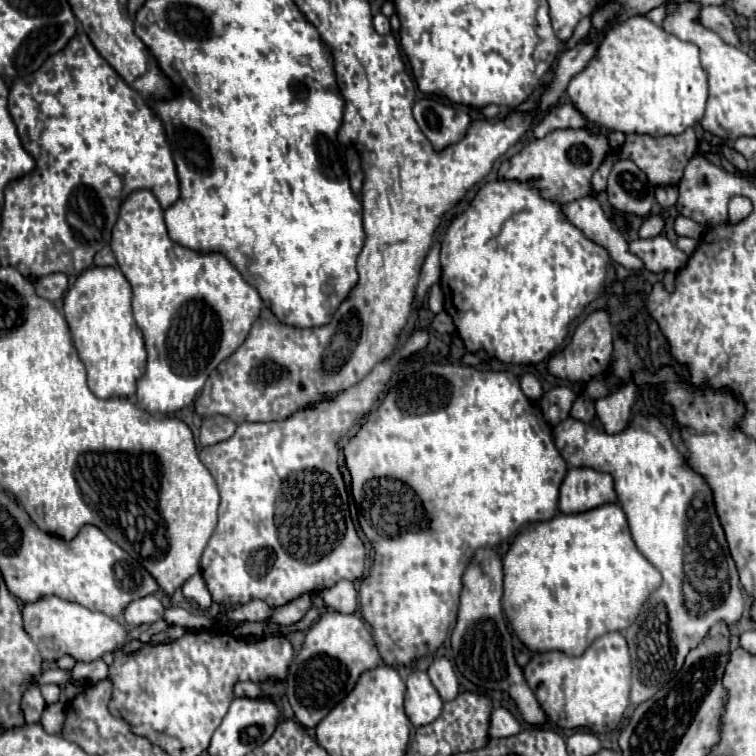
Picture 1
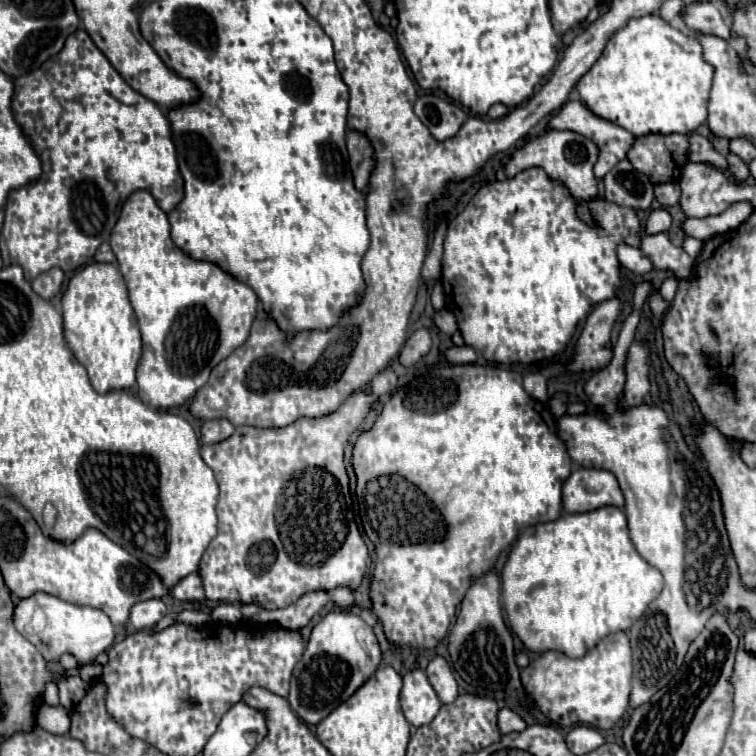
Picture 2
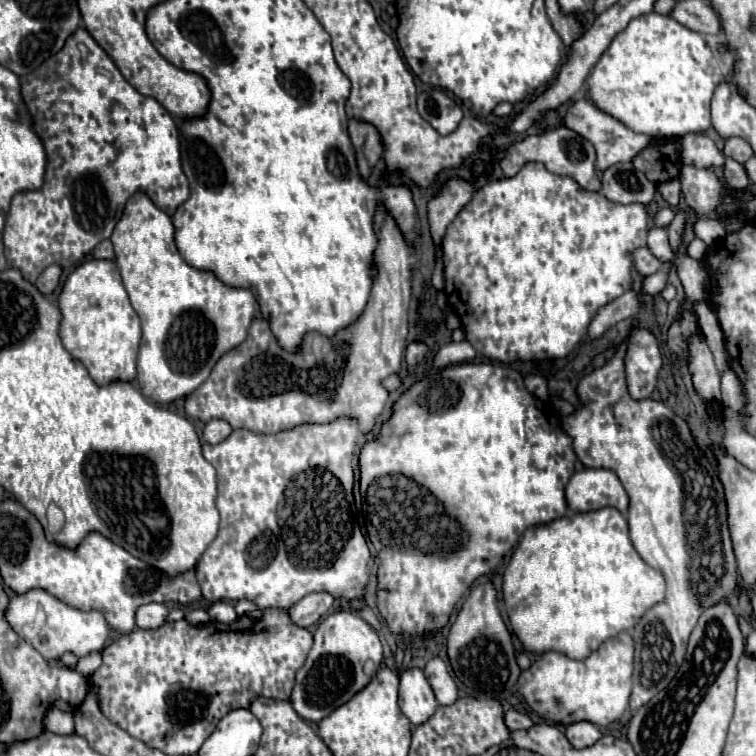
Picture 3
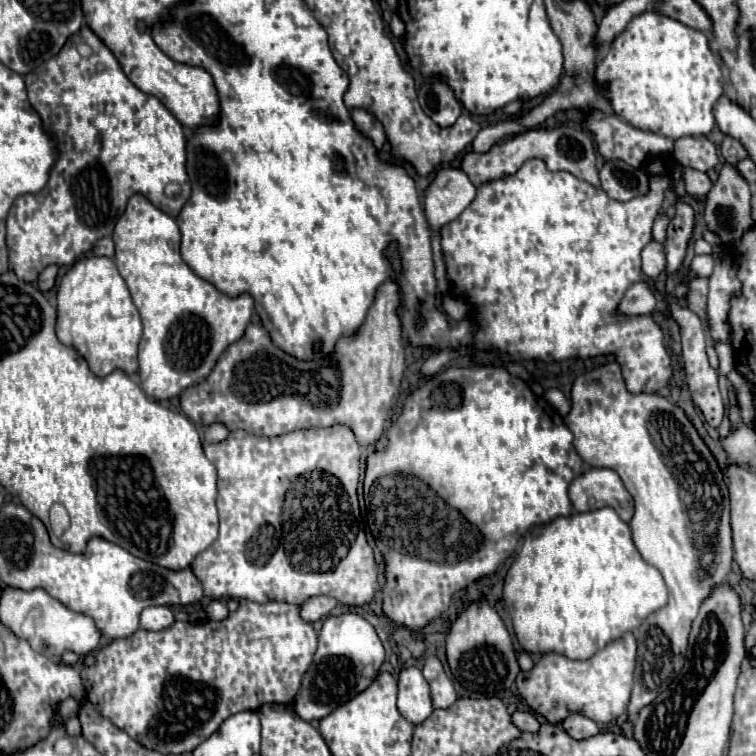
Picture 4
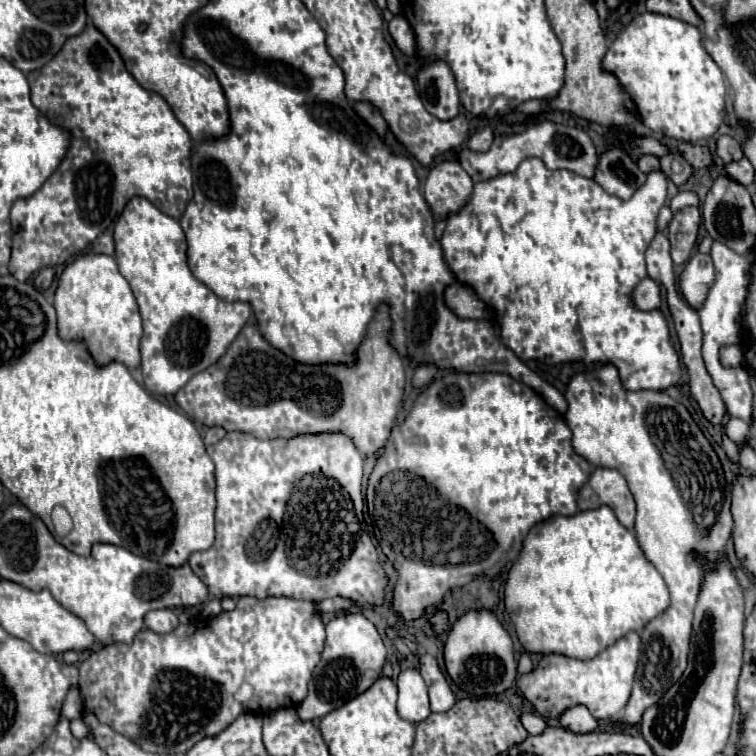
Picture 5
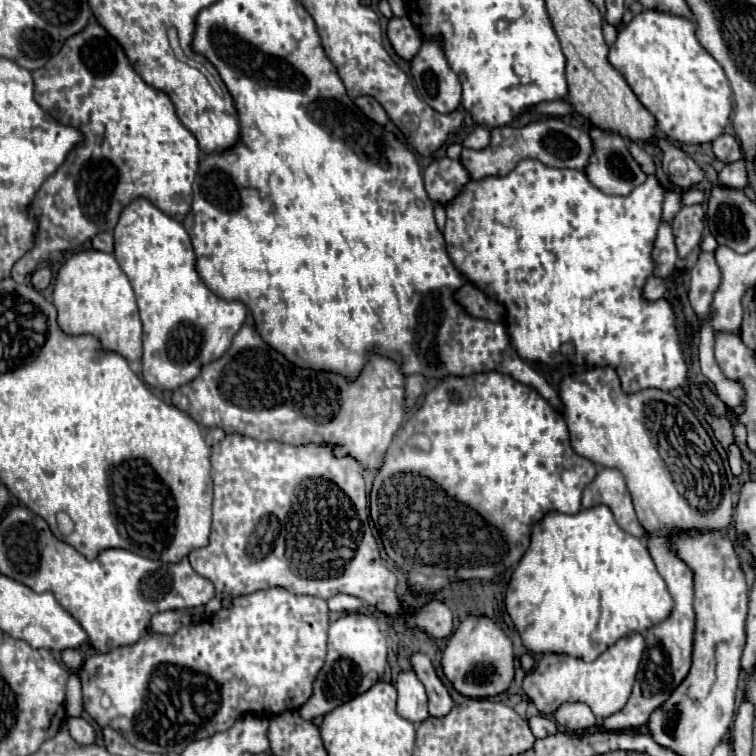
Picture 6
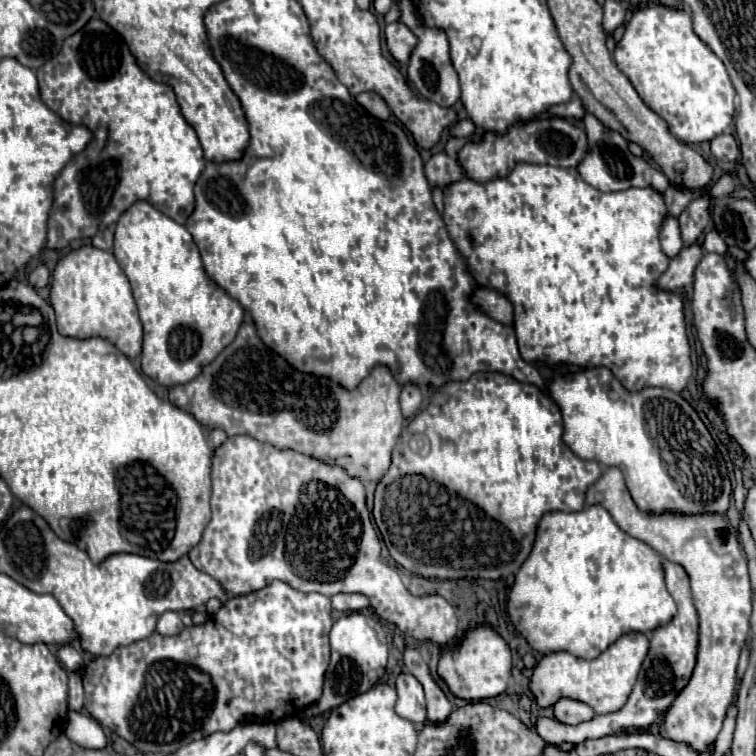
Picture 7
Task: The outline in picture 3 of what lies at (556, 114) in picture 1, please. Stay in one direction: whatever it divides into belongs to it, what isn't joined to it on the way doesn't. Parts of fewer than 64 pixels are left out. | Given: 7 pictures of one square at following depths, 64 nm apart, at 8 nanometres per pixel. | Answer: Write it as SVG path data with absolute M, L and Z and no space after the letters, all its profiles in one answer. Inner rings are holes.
M580 98L576 100L568 110L566 110L566 116L562 120L562 124L566 128L572 128L574 132L578 132L580 136L584 136L586 140L590 140L596 148L596 154L598 154L598 160L596 160L596 170L604 172L608 170L612 164L618 164L618 162L630 162L644 146L648 146L654 138L652 136L644 136L644 134L636 134L632 132L630 128L626 128L622 122L618 122L616 118L612 118L610 114L598 110L590 100L586 98Z

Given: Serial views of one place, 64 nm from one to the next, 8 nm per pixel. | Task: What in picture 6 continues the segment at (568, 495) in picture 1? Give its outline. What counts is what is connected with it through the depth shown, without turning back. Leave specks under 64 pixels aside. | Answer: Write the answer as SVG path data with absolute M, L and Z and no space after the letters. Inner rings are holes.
M602 468L596 478L586 486L582 494L582 508L592 506L592 494L600 494L600 502L606 504L620 528L624 528L628 534L636 538L644 538L646 532L636 520L636 512L632 506L630 492L624 484L624 476L614 468Z

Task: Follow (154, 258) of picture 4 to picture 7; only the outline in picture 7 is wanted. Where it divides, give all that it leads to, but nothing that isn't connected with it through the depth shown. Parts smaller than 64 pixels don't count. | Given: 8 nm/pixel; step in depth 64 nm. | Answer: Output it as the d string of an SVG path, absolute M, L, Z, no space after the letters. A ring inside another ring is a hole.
M144 200L120 216L114 256L130 280L144 324L144 376L168 388L196 378L236 338L244 320L240 302L208 280L190 232Z

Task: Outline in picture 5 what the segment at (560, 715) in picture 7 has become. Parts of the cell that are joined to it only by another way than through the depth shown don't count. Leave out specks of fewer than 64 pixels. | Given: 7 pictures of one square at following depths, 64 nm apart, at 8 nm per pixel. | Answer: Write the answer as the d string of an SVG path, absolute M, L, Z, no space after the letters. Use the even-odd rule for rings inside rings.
M572 706L564 710L560 716L560 724L566 730L572 730L574 734L588 734L598 728L598 722L592 718L586 706Z

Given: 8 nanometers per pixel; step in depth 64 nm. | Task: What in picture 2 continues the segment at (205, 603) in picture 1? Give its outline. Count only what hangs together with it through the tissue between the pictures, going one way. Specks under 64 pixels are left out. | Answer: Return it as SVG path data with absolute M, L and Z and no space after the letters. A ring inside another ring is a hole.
M194 572L194 574L186 576L184 580L180 580L170 592L174 592L174 598L178 598L178 600L198 600L198 602L206 600L204 586L200 584L198 572Z

